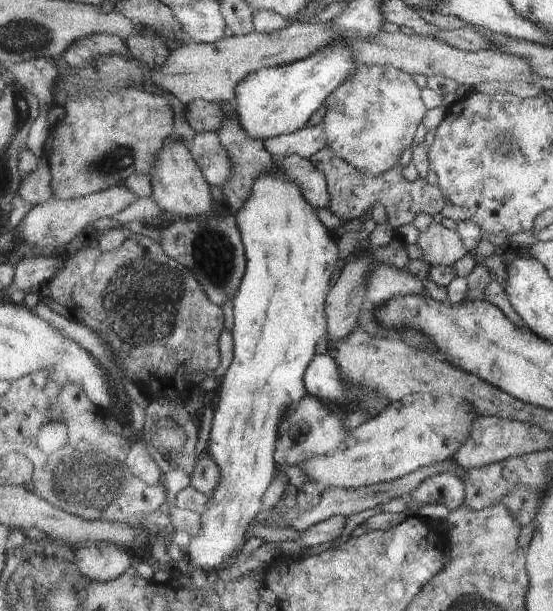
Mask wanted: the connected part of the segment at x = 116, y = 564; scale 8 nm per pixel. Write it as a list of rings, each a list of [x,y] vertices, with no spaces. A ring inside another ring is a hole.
[[[97,542],[75,549],[80,570],[92,580],[115,581],[134,565],[126,547],[111,542]]]

